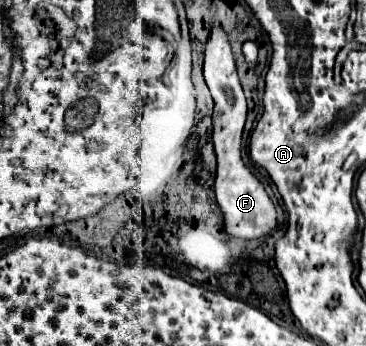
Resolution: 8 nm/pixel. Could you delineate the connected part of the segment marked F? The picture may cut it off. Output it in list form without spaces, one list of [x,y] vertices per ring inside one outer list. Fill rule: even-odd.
[[[221,26],[211,28],[211,34],[205,46],[203,76],[215,100],[213,134],[211,134],[211,140],[215,144],[215,154],[217,154],[215,194],[225,216],[225,232],[235,238],[245,238],[245,240],[265,236],[275,230],[277,212],[263,184],[253,176],[249,166],[243,162],[243,130],[245,130],[245,120],[247,120],[247,102],[245,102],[243,88],[237,78],[237,66],[235,66],[235,56],[231,50],[229,36]]]

